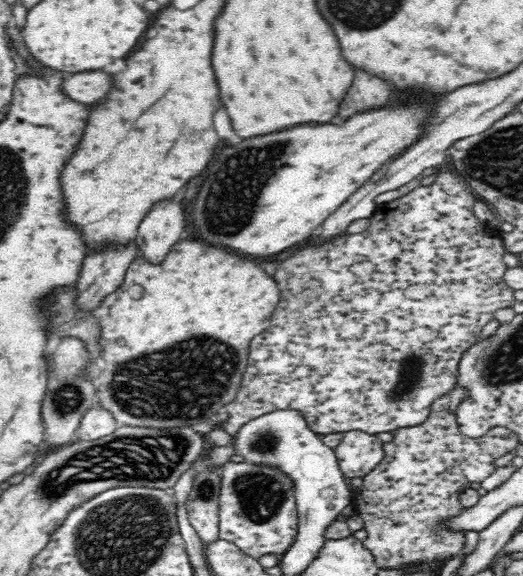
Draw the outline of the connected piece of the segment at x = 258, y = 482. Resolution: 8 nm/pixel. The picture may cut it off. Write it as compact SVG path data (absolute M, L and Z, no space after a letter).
M230 461L219 470L219 537L241 548L241 552L257 559L276 552L283 555L297 535L297 502L294 479L278 465Z

